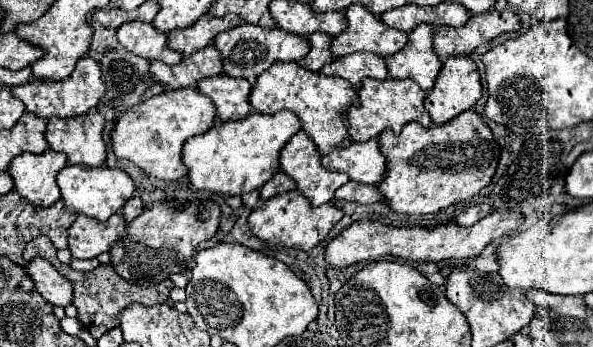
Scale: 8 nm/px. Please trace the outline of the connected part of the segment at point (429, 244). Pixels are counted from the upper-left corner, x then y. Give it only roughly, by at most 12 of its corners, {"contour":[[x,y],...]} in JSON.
{"contour":[[519,212],[463,228],[353,222],[325,248],[345,270],[385,256],[423,262],[479,256],[513,232]]}

